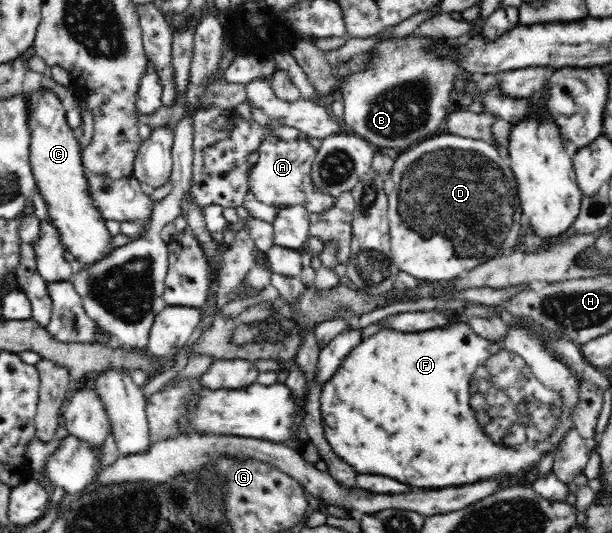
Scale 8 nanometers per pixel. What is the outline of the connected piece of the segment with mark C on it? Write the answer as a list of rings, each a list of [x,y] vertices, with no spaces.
[[[49,87],[28,92],[26,99],[26,118],[29,128],[29,165],[35,180],[35,190],[47,206],[49,223],[56,229],[62,247],[84,269],[110,257],[115,251],[112,234],[108,231],[106,218],[102,217],[100,207],[90,193],[87,170],[82,162],[80,143],[74,132],[66,108],[58,94]]]

